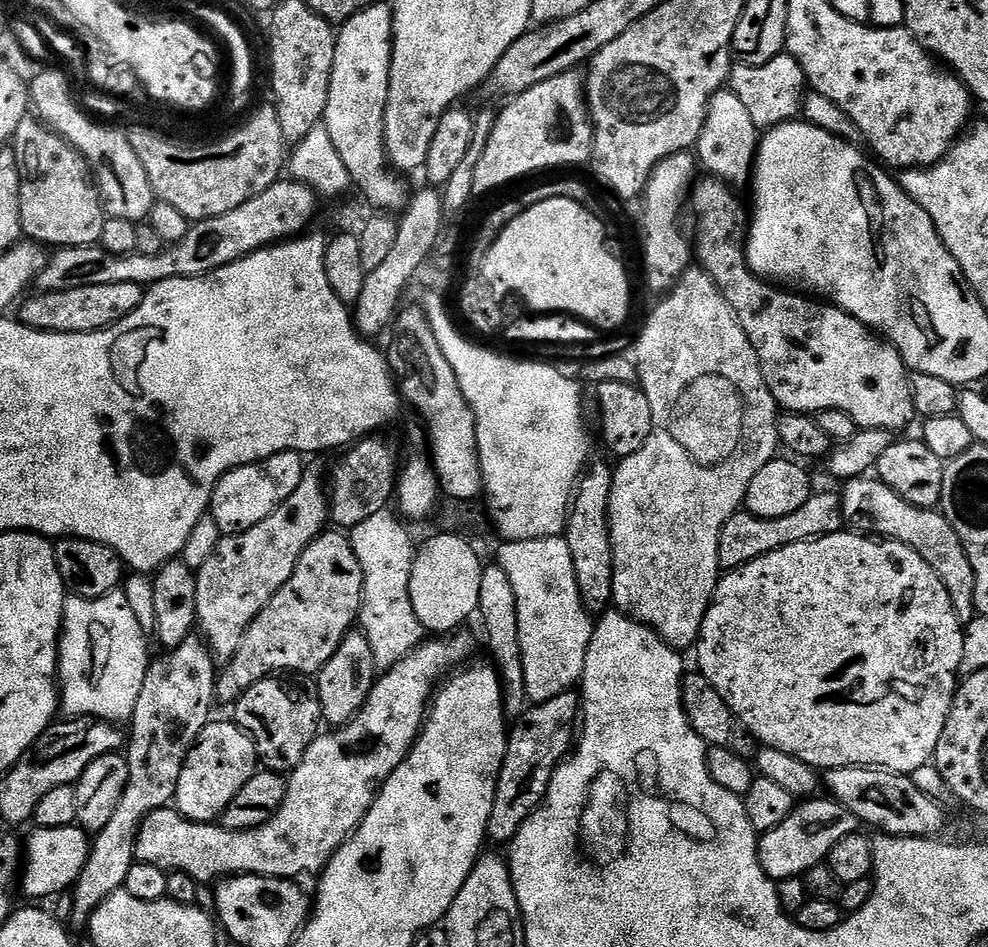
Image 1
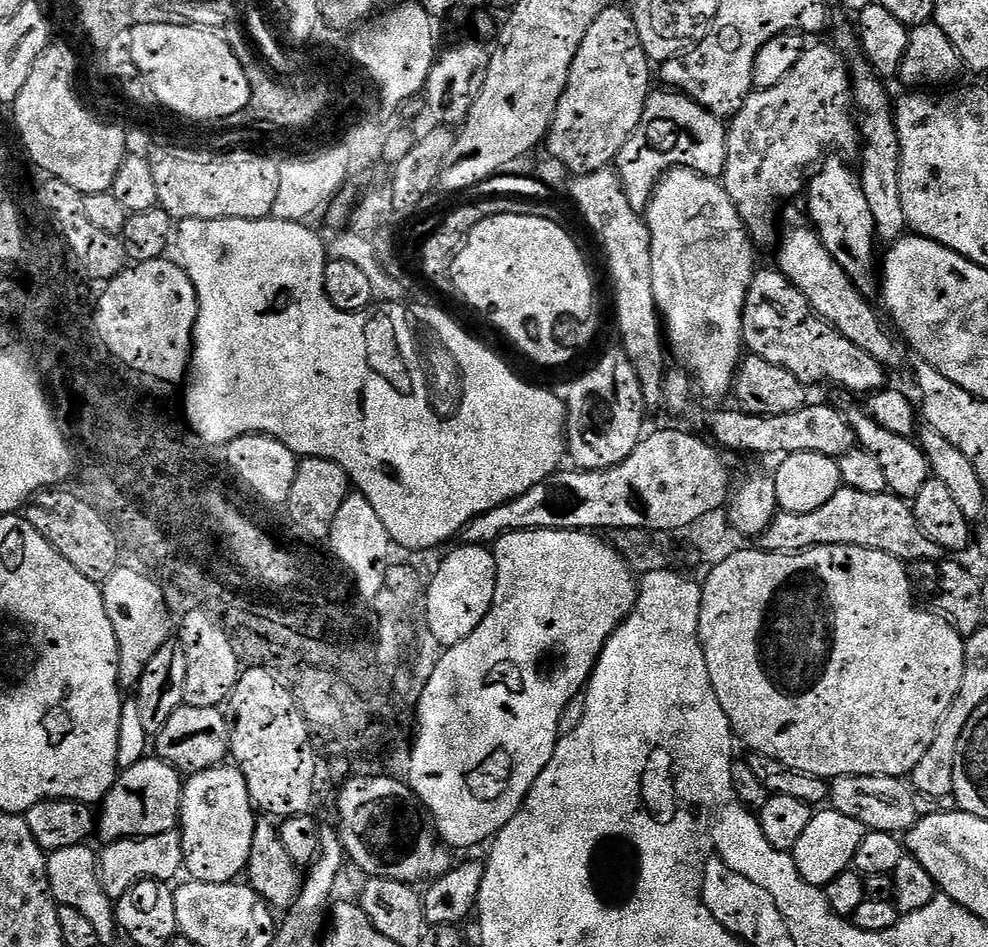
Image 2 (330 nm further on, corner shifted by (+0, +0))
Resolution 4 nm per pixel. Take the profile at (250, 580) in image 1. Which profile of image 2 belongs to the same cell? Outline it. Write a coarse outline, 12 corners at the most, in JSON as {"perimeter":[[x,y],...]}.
{"perimeter":[[185,614],[184,703],[220,708],[242,661],[223,623]]}

